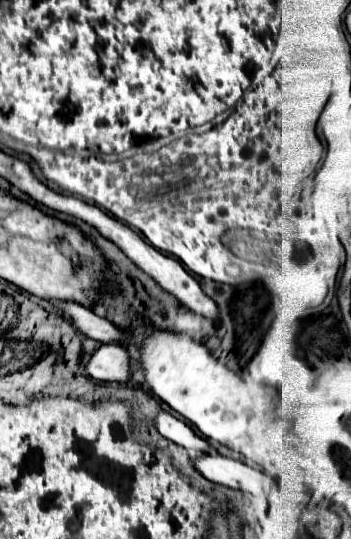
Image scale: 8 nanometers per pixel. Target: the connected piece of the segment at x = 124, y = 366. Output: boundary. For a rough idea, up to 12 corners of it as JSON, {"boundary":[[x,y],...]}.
{"boundary":[[100,346],[86,374],[128,382],[134,360],[122,346]]}

